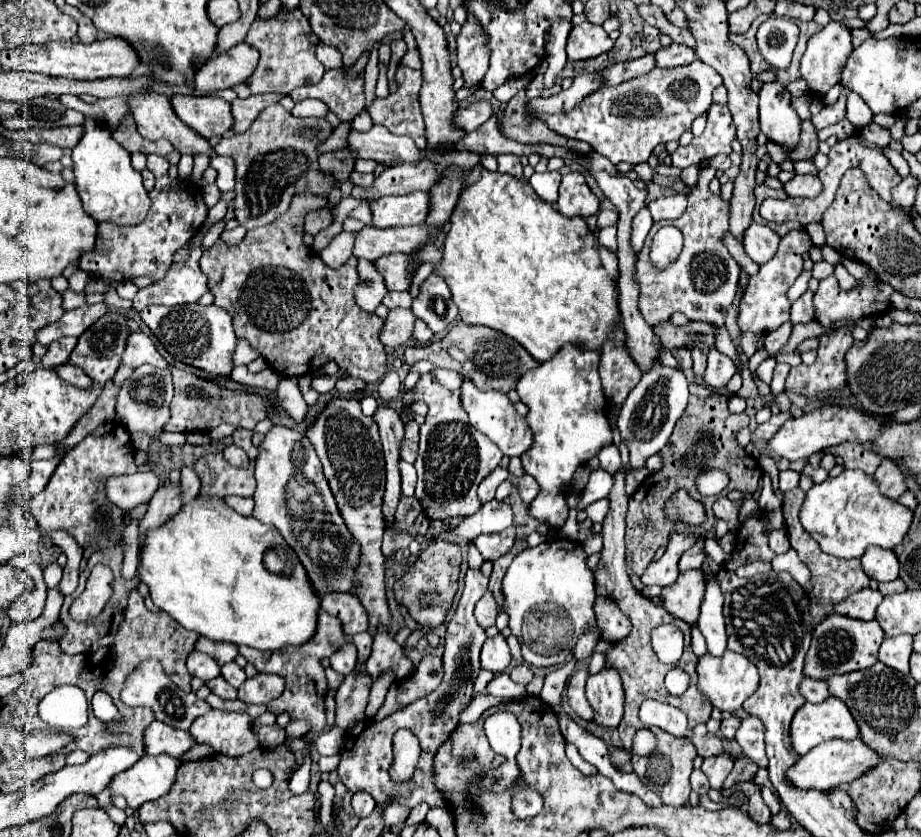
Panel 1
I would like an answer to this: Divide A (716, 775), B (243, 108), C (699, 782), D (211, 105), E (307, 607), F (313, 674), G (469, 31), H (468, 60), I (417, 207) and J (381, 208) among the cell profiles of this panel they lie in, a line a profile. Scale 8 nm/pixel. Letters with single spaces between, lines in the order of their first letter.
A
B
C
D
E
F
G H
I J

